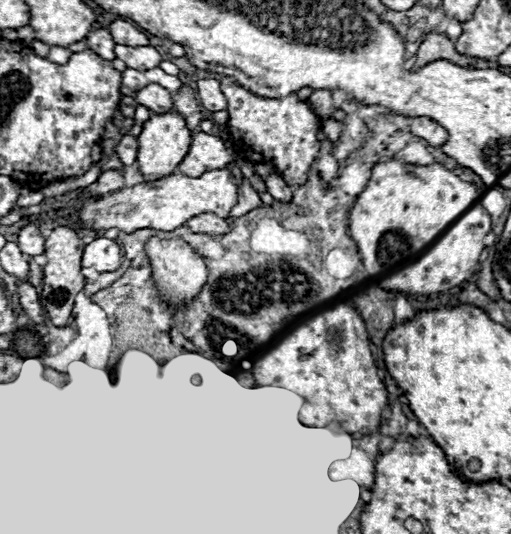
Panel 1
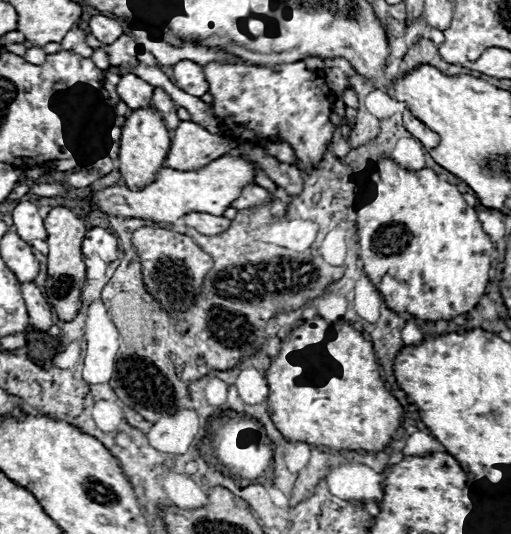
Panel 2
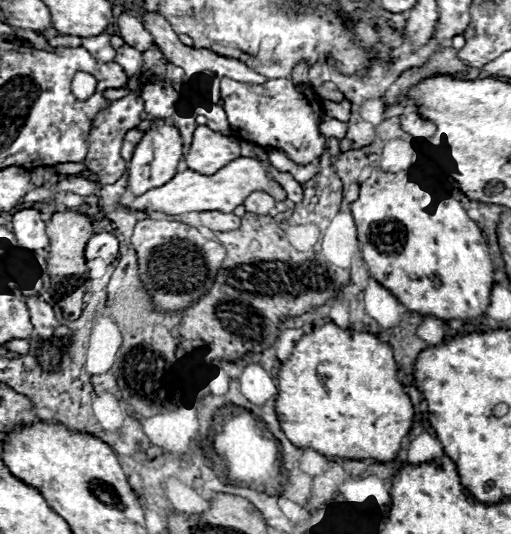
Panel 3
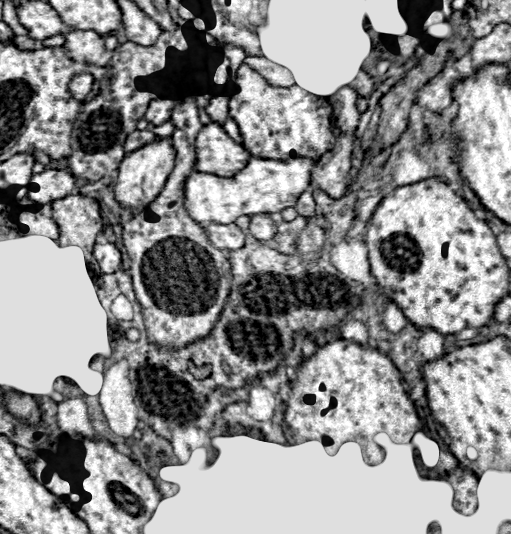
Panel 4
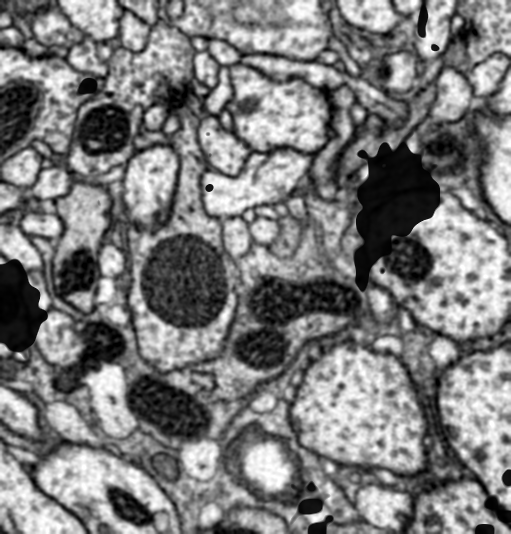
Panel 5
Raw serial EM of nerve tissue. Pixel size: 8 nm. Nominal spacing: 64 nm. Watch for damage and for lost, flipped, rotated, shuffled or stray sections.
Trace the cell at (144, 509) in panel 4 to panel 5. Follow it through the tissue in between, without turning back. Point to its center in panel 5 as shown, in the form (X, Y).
(115, 499)

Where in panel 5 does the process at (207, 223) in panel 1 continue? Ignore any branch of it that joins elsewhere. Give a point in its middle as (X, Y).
(237, 234)

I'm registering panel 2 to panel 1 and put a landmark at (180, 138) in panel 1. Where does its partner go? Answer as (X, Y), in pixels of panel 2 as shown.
(157, 130)

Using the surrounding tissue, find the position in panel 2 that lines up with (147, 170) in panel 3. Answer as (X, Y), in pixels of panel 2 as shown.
(137, 169)

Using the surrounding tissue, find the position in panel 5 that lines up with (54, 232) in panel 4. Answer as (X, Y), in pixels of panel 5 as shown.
(50, 229)

